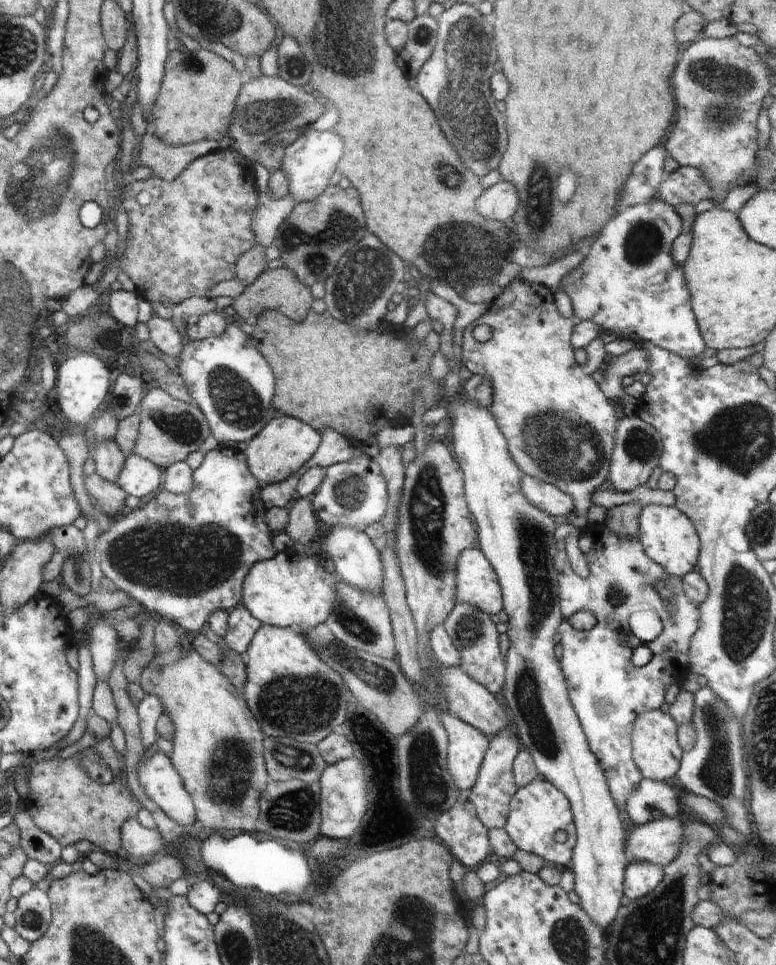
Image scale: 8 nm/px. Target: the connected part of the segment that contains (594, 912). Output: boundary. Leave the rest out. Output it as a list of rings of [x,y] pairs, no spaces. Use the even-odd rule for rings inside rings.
[[[459,399],[448,404],[450,406],[450,413],[453,414],[453,426],[450,430],[450,436],[454,440],[454,450],[456,453],[456,458],[459,458],[459,465],[463,469],[463,477],[466,479],[466,499],[467,505],[470,507],[472,514],[475,514],[476,524],[479,526],[479,549],[483,551],[486,558],[490,560],[491,565],[494,567],[496,574],[500,577],[500,582],[503,586],[503,599],[504,606],[506,608],[506,614],[508,615],[507,622],[507,635],[509,636],[510,647],[508,649],[508,658],[507,658],[507,684],[504,685],[503,693],[500,695],[500,699],[508,712],[510,717],[510,726],[514,727],[514,730],[521,742],[522,750],[528,751],[532,758],[534,759],[534,764],[536,765],[538,774],[542,774],[548,782],[551,782],[566,798],[570,801],[571,809],[573,812],[572,823],[575,825],[577,832],[577,839],[571,854],[572,861],[572,873],[575,878],[575,892],[580,897],[579,905],[582,909],[588,913],[588,916],[592,922],[597,922],[597,925],[600,925],[602,928],[606,929],[612,922],[614,922],[617,914],[619,913],[620,898],[624,895],[624,885],[623,880],[625,877],[625,870],[627,864],[630,862],[628,854],[625,852],[626,836],[624,835],[624,828],[622,828],[622,822],[620,821],[620,810],[616,806],[616,803],[613,801],[611,792],[608,788],[608,783],[606,777],[604,776],[603,768],[599,765],[598,759],[594,756],[591,748],[589,747],[586,735],[582,730],[578,715],[576,714],[575,708],[573,707],[572,701],[569,697],[569,692],[567,689],[567,684],[565,681],[564,673],[562,672],[562,667],[560,661],[554,653],[554,648],[556,648],[556,642],[554,641],[554,634],[556,634],[560,623],[562,622],[562,614],[559,607],[559,586],[557,583],[557,570],[555,569],[554,557],[558,552],[556,548],[556,540],[554,539],[554,531],[558,528],[559,520],[557,520],[552,515],[549,515],[547,512],[541,511],[539,508],[536,508],[523,494],[520,486],[520,479],[522,476],[521,470],[516,466],[516,463],[513,461],[511,454],[509,453],[509,446],[507,438],[504,436],[503,432],[499,429],[498,422],[496,418],[491,414],[490,411],[484,410],[482,406],[476,406],[474,403],[468,403],[466,400]]]

